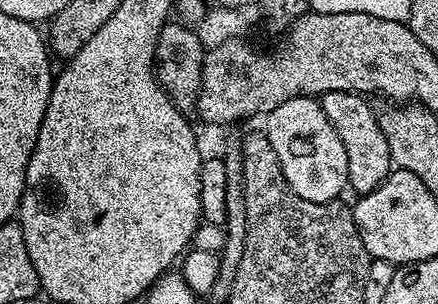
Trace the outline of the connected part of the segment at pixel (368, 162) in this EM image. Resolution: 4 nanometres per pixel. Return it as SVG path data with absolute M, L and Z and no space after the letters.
M329 92L320 98L324 114L328 114L328 122L340 134L340 142L344 142L344 154L348 154L348 188L354 194L371 192L384 182L392 171L388 138L384 138L384 130L380 130L379 113L370 109L365 95L356 92Z

